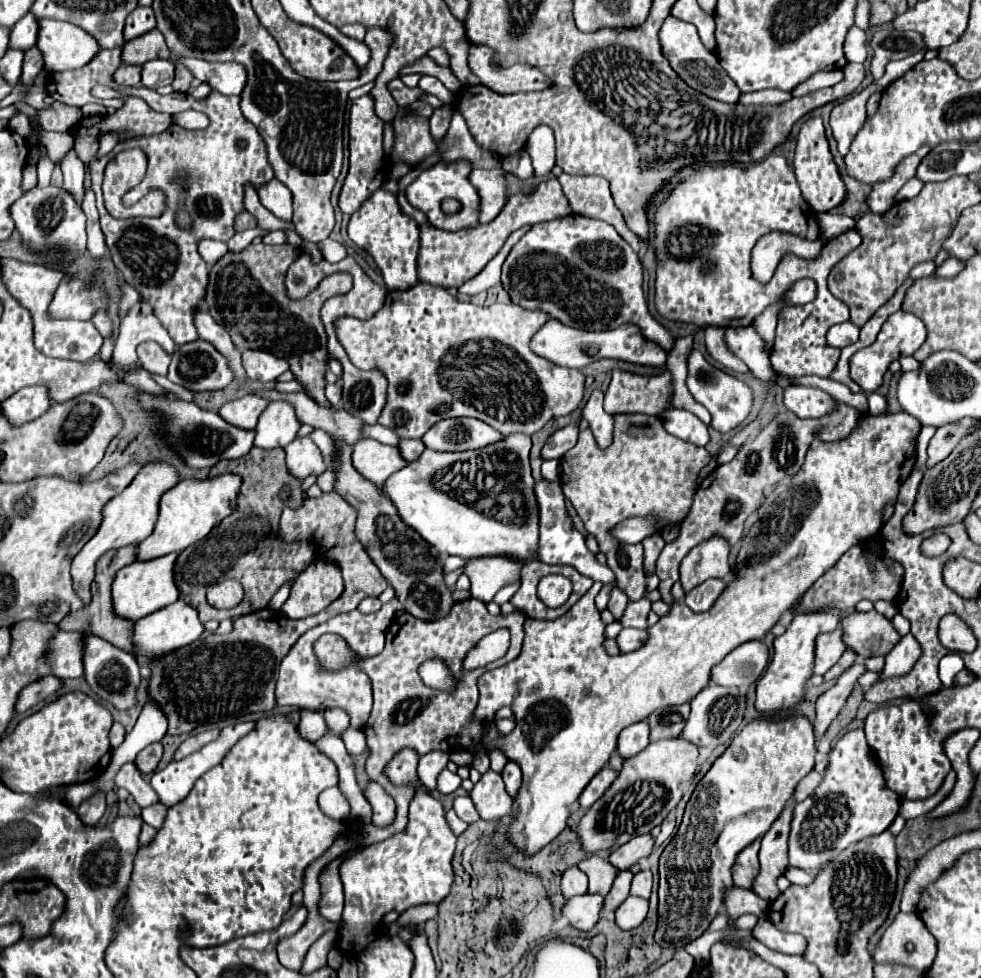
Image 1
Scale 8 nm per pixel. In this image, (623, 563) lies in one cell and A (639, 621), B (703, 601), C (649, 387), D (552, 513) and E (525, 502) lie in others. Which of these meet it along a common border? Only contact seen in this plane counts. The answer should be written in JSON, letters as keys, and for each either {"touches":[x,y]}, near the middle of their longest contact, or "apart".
{"A":{"touches":[637,599]},"B":"apart","C":{"touches":[636,413]},"D":{"touches":[613,573]},"E":"apart"}

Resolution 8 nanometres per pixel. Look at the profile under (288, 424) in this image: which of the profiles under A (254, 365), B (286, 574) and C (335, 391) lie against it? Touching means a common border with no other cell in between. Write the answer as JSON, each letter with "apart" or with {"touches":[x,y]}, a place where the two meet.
{"A":"apart","B":{"touches":[269,448]},"C":"apart"}

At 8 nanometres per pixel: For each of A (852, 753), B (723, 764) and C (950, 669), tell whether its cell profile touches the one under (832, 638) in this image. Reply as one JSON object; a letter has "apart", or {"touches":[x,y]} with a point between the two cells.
{"A":"apart","B":"apart","C":"apart"}

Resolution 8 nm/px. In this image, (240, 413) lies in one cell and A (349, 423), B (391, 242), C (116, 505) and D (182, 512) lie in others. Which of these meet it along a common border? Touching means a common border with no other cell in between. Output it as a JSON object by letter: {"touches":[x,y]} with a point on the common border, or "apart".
{"A":{"touches":[262,396]},"B":"apart","C":"apart","D":"apart"}

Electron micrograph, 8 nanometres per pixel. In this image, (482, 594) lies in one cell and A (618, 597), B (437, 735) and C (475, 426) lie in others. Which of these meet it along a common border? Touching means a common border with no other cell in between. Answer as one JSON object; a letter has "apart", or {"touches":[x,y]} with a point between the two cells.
{"A":"apart","B":{"touches":[479,599]},"C":"apart"}

